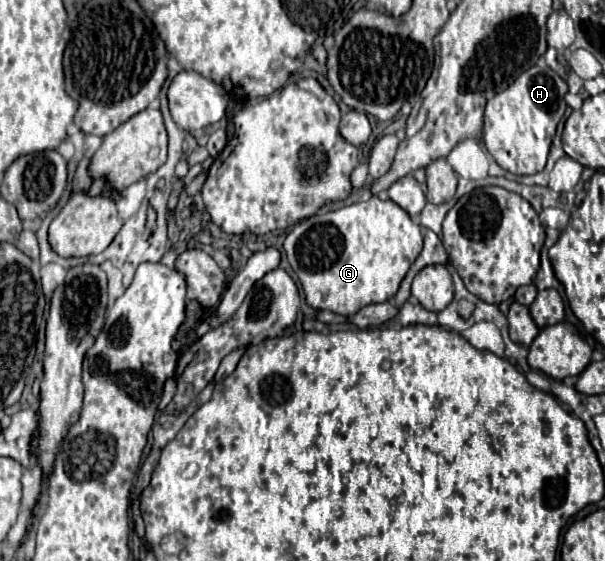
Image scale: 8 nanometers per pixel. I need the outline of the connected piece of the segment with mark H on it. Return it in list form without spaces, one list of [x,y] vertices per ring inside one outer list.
[[[530,67],[510,87],[494,95],[484,111],[484,145],[494,161],[516,175],[532,175],[544,169],[558,121],[564,117],[566,81],[550,67]]]

